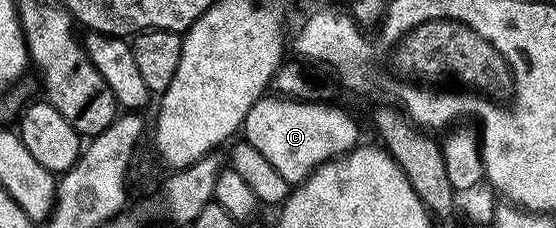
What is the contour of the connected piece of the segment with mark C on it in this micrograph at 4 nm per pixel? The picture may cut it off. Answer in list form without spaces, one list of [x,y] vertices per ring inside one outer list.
[[[276,93],[266,94],[251,105],[245,118],[243,139],[268,159],[290,185],[305,182],[312,171],[347,154],[362,142],[360,125],[343,108],[332,107],[324,101],[304,103],[286,99]]]

